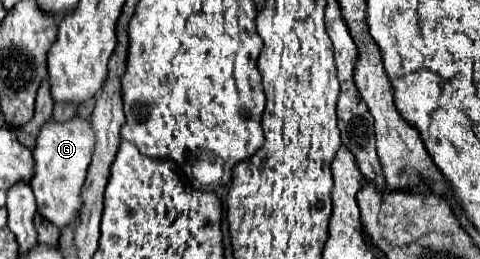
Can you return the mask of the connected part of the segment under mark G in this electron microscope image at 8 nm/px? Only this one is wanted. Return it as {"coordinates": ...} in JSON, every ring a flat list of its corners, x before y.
{"coordinates":[[74,116,68,122,60,124,54,118,50,118,40,128,36,146,32,150,34,176,30,180,30,186,38,202,38,212,58,228,64,228,66,224,70,224,78,208,82,206,80,190,86,180,86,170,90,166,92,152,94,152,94,130,90,126,90,120]]}

